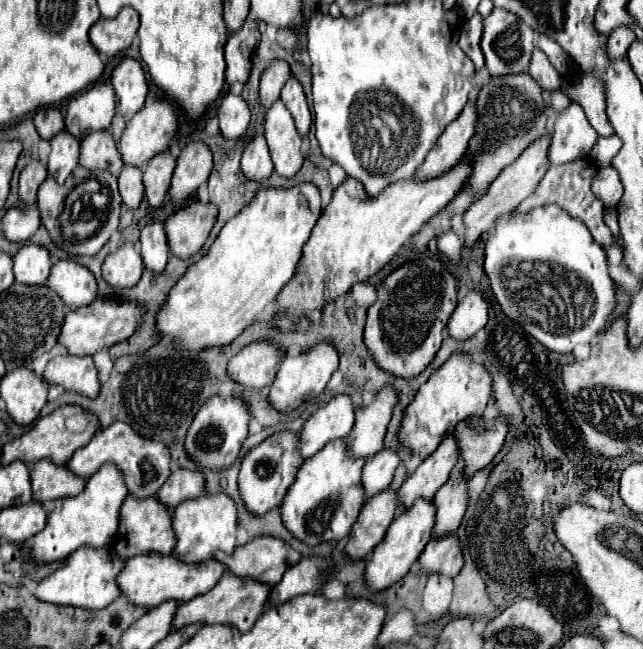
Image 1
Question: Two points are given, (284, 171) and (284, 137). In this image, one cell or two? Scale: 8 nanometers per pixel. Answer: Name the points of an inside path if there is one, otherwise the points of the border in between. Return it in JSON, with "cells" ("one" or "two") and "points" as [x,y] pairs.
{"cells":"one","points":[[283,154]]}

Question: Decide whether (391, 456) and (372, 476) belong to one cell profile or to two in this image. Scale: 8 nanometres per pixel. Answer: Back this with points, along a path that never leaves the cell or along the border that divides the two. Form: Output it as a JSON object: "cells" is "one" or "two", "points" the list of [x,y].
{"cells":"one","points":[[373,468]]}

